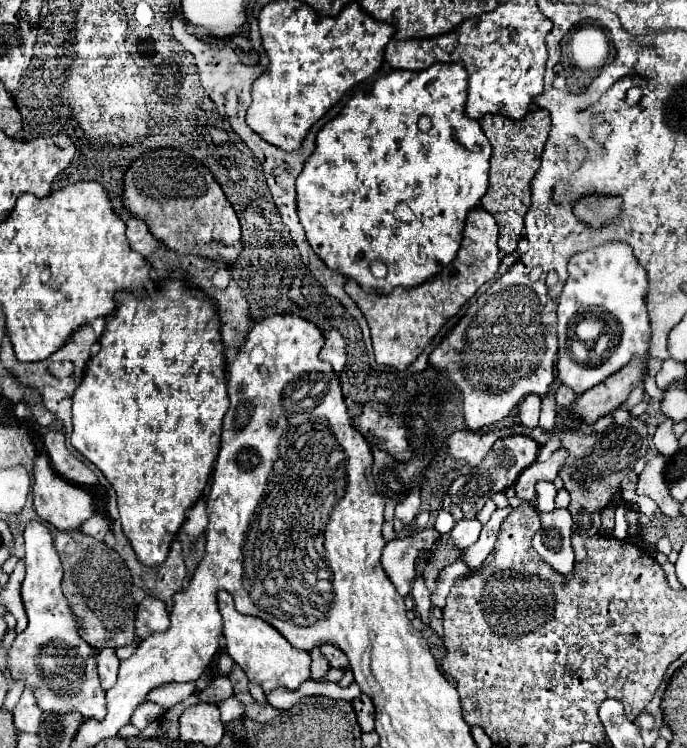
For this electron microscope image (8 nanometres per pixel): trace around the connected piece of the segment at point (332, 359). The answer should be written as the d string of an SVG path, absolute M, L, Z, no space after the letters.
M328 330L324 336L326 336L326 344L320 352L320 358L330 362L334 372L340 376L346 364L346 342L338 330Z

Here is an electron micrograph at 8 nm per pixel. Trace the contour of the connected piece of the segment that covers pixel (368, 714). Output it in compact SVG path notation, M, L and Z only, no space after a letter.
M360 694L358 698L352 700L356 714L358 714L358 722L362 732L372 732L374 730L374 704L366 694Z

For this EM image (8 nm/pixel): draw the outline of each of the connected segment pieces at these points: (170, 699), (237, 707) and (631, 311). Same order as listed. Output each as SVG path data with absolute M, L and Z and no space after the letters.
M184 682L184 684L166 684L162 688L156 688L150 692L150 700L160 704L164 710L182 702L190 694L196 692L196 682Z
M232 696L222 700L222 722L230 722L242 716L242 704Z
M606 242L602 246L596 246L594 250L584 250L570 258L568 280L560 294L558 326L556 326L558 330L556 370L562 384L572 388L580 396L586 390L610 378L614 372L622 370L632 358L638 356L642 362L648 360L652 330L646 310L646 290L648 290L646 270L638 266L634 252L624 242Z

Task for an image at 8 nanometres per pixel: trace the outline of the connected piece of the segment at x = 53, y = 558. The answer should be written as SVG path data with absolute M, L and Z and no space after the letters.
M28 522L24 530L26 542L26 576L22 582L22 604L28 616L28 628L14 640L14 644L6 652L6 668L14 682L22 682L26 688L34 690L34 698L44 712L60 712L66 714L70 710L78 710L84 718L104 718L106 716L106 700L104 690L100 686L96 674L96 650L78 634L78 620L76 614L70 610L68 600L60 590L62 582L62 562L54 550L52 534L42 522Z

